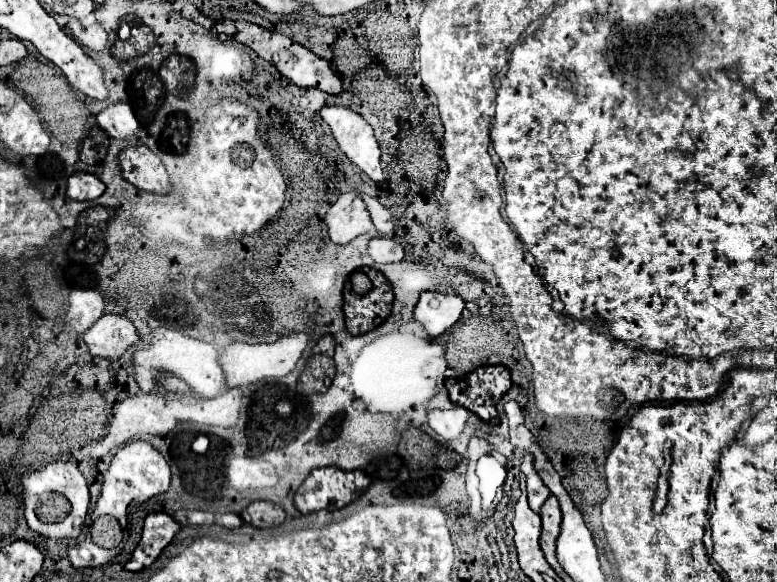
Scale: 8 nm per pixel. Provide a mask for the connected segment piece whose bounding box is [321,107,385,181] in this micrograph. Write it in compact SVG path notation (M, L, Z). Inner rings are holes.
M323 107L321 117L327 125L331 125L333 137L345 151L345 155L351 157L351 161L355 157L357 161L353 163L363 173L367 173L369 179L385 181L383 167L381 163L377 163L377 157L381 157L381 153L371 125L359 113L347 107ZM351 149L355 149L355 153L351 153Z

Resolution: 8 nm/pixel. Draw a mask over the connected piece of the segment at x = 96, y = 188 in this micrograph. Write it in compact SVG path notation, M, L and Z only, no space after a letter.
M77 171L69 177L67 181L67 197L73 201L87 201L87 199L97 199L105 191L103 181L99 181L91 173Z

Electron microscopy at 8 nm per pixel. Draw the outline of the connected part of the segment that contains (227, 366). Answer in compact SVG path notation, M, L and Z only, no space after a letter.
M307 333L281 337L275 343L261 343L261 345L249 345L249 343L241 343L241 341L229 343L225 347L225 351L219 353L219 365L223 369L227 387L231 389L231 387L241 387L241 385L251 385L251 383L257 383L259 379L265 379L265 377L285 377L287 373L293 371L297 359L305 351L307 343L309 343Z

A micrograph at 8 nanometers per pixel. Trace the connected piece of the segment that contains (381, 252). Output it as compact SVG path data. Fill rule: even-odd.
M389 237L371 239L369 241L369 255L377 263L397 263L403 259L403 247L395 239L389 239Z

